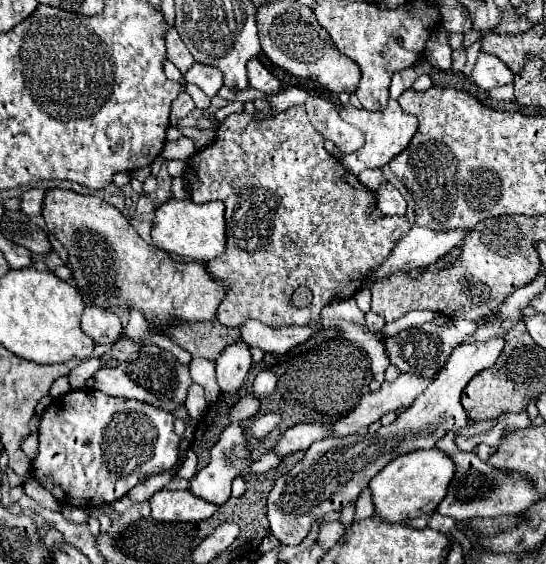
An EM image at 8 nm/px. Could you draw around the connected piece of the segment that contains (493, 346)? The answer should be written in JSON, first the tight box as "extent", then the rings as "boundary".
{"extent":[268,338,504,546],"boundary":[[[492,338],[452,350],[448,364],[440,370],[438,378],[406,408],[390,426],[382,426],[376,434],[352,434],[344,438],[328,438],[316,442],[306,450],[306,456],[284,476],[280,476],[268,494],[268,522],[272,534],[288,546],[298,546],[320,516],[342,510],[348,502],[356,500],[362,488],[396,456],[420,448],[434,448],[446,432],[458,432],[470,424],[460,404],[466,382],[480,370],[494,366],[504,346],[504,338]]]}

